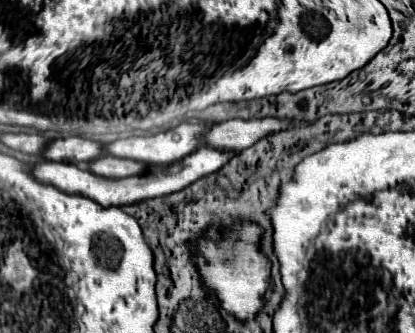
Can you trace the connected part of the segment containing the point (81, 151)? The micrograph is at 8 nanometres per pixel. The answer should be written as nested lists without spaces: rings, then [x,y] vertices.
[[[66,137],[54,139],[40,153],[46,161],[62,161],[62,163],[82,163],[92,161],[102,155],[102,145],[84,137]]]

